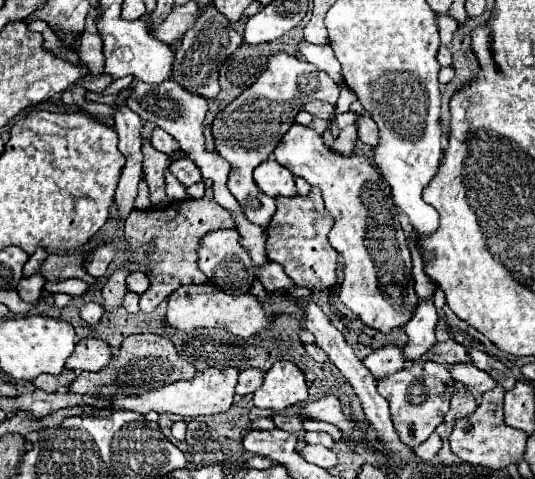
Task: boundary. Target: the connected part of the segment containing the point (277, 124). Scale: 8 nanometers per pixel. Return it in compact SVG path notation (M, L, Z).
M275 53L269 57L267 69L261 73L261 77L251 87L247 87L233 103L229 103L211 125L215 149L231 165L227 187L237 203L243 205L245 217L255 225L269 225L275 213L275 199L265 195L257 187L257 183L253 181L253 169L269 159L285 131L295 123L295 115L301 111L303 105L311 103L313 99L335 105L339 99L337 83L327 77L327 73L319 71L307 61L301 61L287 53Z

